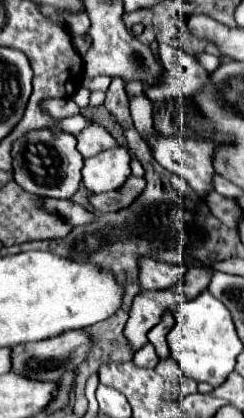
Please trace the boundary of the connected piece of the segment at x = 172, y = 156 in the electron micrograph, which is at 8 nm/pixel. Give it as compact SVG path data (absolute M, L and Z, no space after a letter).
M152 133L148 137L148 145L152 157L168 171L184 177L190 187L204 197L204 191L212 189L212 151L218 141L194 141L188 137L164 137L160 133Z

